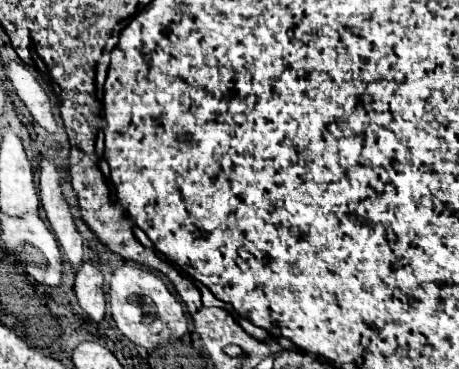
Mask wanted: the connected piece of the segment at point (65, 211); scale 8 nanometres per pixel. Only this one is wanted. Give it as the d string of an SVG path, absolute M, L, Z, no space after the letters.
M43 158L39 168L39 190L41 190L41 206L47 214L47 220L55 232L57 242L67 256L67 262L73 272L83 264L83 240L79 230L75 228L73 216L69 212L69 204L61 192L61 176L55 162Z

